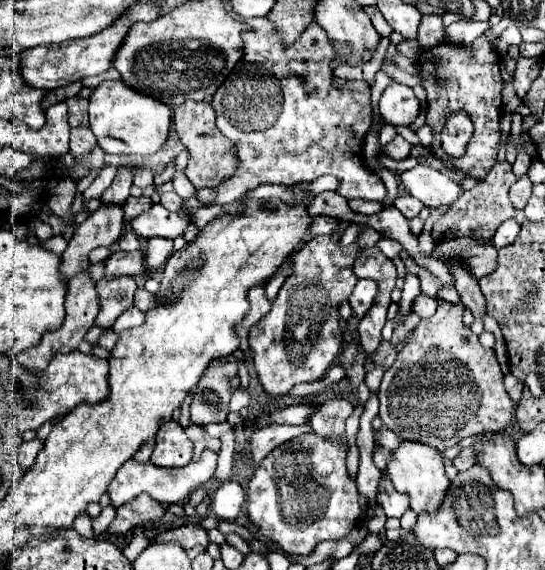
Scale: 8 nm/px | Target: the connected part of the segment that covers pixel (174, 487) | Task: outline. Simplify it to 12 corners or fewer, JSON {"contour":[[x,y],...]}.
{"contour":[[202,453],[182,469],[126,461],[108,487],[112,507],[140,493],[180,503],[216,471]]}

